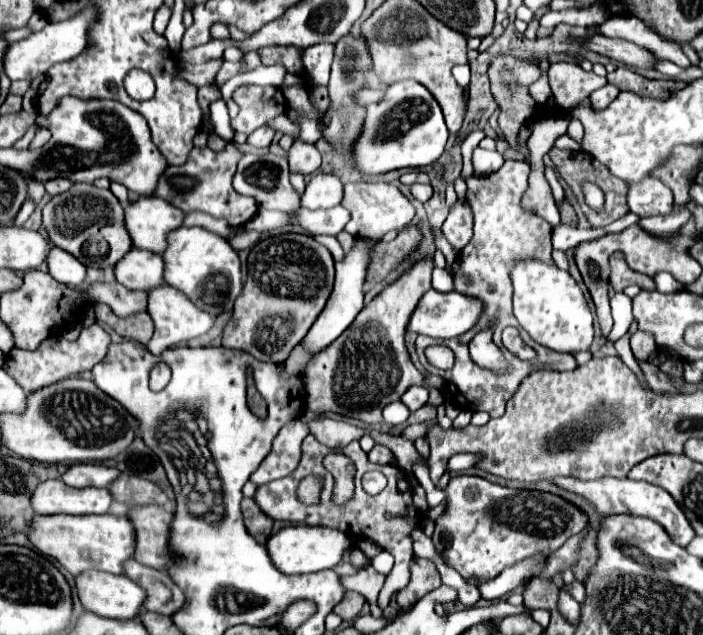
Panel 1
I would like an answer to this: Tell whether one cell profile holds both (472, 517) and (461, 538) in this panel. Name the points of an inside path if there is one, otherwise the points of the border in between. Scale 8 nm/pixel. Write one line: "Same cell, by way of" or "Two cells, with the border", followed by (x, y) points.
Same cell, by way of (468, 528)

